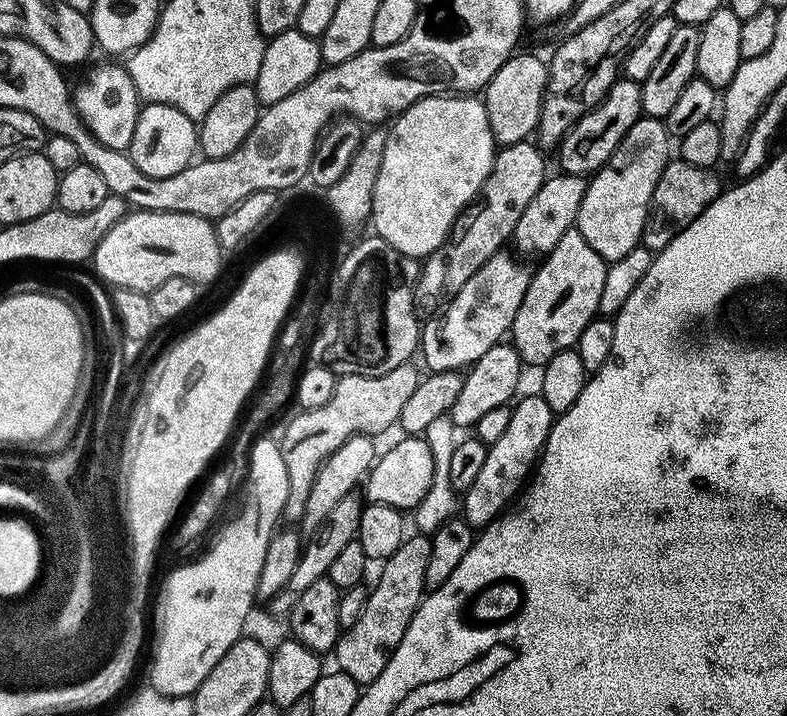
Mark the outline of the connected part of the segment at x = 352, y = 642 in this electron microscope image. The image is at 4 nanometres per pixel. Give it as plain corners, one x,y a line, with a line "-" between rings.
413,535
405,539
391,558
383,561
380,581
376,589
371,589
366,610
362,618
358,618
358,626
347,629
334,649
334,657
340,663
337,664
339,671
350,674
358,685
367,686
382,678
386,666
390,666
390,658
394,658
398,646
402,646
402,638
406,638
414,614
418,614
424,605
430,588
426,582
426,570
429,569
432,541
427,535

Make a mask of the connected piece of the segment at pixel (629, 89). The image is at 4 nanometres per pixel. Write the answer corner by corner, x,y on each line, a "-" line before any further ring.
627,78
616,81
609,89
608,96
597,105
592,112
588,112
582,119
565,134
559,141
561,173
569,176
591,178
600,169
605,168
612,161
612,156
622,146
626,134
634,130
634,126
645,115
642,106
642,87
639,83

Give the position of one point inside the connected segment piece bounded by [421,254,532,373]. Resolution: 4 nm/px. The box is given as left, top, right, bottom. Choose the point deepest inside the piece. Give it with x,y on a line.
481,316

